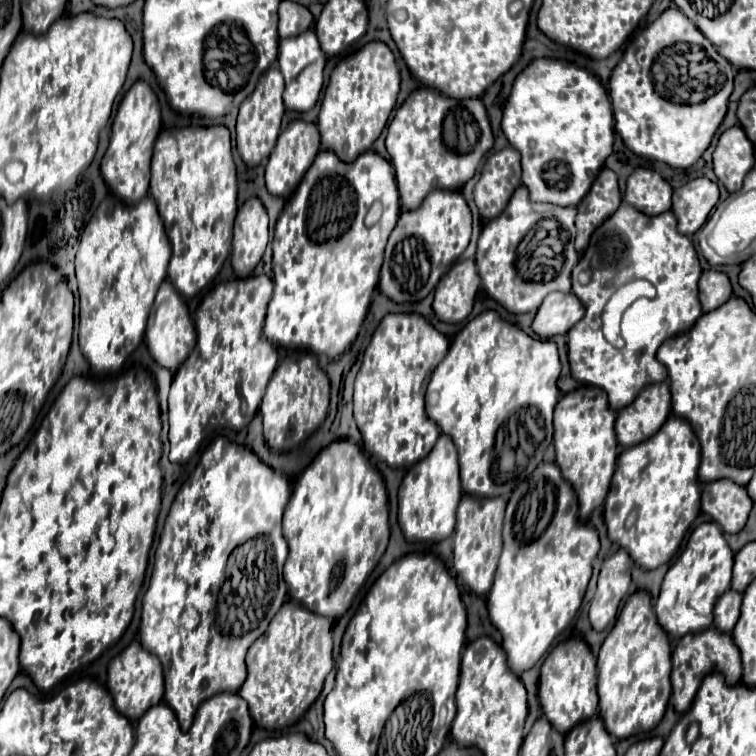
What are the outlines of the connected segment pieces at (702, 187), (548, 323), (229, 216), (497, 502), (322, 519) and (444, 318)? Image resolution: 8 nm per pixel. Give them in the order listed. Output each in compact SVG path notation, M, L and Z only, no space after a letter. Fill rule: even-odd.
M695 178L695 180L691 180L691 182L687 182L685 186L681 186L681 188L677 188L675 192L673 192L673 214L677 216L677 220L679 220L679 232L681 234L687 234L687 236L691 236L691 234L695 234L703 224L705 224L705 220L707 220L707 216L709 216L709 212L713 210L713 206L717 204L717 200L719 200L719 188L717 188L717 184L715 182L711 182L709 178Z
M551 292L543 300L541 308L537 310L537 316L531 328L541 338L567 334L583 318L583 314L585 314L585 308L575 294Z
M225 126L209 128L171 128L163 130L155 142L151 162L149 194L159 206L167 238L171 242L171 262L167 278L183 298L193 298L209 280L213 280L231 252L233 220L237 214L237 170L231 154L231 134Z
M463 496L457 508L457 526L453 532L453 556L455 556L453 568L457 578L477 596L487 596L493 584L493 576L503 548L501 526L505 504L507 504L505 498Z
M337 440L323 448L317 458L307 466L307 470L299 476L293 486L293 496L283 514L283 536L289 542L289 556L285 562L283 578L289 588L289 596L311 608L311 612L319 612L327 618L343 616L359 588L365 584L367 576L373 572L385 548L389 544L389 506L387 506L387 490L381 474L373 470L361 448L349 440ZM343 564L343 576L333 588L333 570Z
M463 260L453 264L453 268L441 278L435 288L433 310L441 322L457 324L463 322L475 302L479 290L479 274L473 260Z

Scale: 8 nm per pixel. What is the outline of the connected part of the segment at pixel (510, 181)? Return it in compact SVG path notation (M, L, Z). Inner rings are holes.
M511 146L487 158L481 178L475 184L473 198L483 220L493 220L503 212L515 188L521 186L519 152Z

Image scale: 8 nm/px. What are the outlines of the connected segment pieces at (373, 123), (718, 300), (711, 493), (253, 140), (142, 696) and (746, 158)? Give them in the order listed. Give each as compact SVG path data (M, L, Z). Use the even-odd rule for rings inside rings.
M369 42L357 54L341 60L331 74L329 86L325 88L325 98L321 102L317 120L321 146L333 150L343 162L351 162L359 154L371 150L397 104L399 82L401 78L393 52L383 42Z
M705 270L699 280L699 300L703 312L711 312L725 304L733 294L729 278L719 270Z
M717 480L703 486L701 510L709 514L727 534L743 530L751 508L753 502L747 496L747 490L731 480Z
M277 66L269 68L257 82L255 92L241 104L239 116L237 116L237 150L243 158L243 162L253 168L259 166L263 158L267 158L277 142L279 130L281 130L281 118L285 114L283 106L283 74L279 72Z
M137 640L131 642L129 648L111 660L107 672L107 688L113 696L115 708L129 720L139 720L147 708L159 704L163 698L163 668L159 658L147 652Z
M741 126L725 130L713 152L713 168L719 182L729 192L739 192L745 174L755 166L753 144Z

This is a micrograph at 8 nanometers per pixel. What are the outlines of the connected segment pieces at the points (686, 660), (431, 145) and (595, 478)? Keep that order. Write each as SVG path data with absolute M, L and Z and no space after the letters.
M711 626L711 628L703 630L703 632L683 636L679 640L675 652L673 652L673 672L671 672L673 696L671 696L671 704L679 714L683 714L683 712L687 712L691 708L695 692L699 690L699 684L711 672L723 674L727 684L731 684L731 686L741 682L741 652L735 646L731 634L719 632L715 626Z
M419 88L411 92L411 96L403 102L403 106L395 112L395 118L387 128L385 146L391 156L391 164L395 168L401 208L415 210L431 190L459 192L465 186L465 182L475 176L483 156L493 148L493 132L487 118L487 110L479 98L453 100L433 88Z
M581 386L565 394L555 408L553 444L557 452L557 466L577 494L579 520L583 522L587 522L591 512L605 502L605 496L609 492L611 476L615 472L615 462L619 456L613 424L615 412L611 412L607 404L607 394L595 386Z

